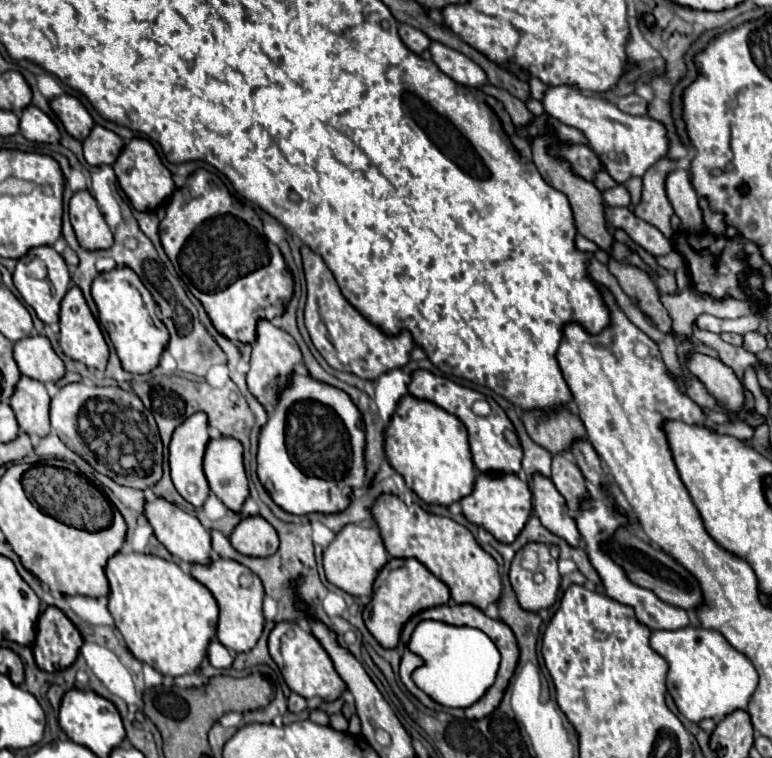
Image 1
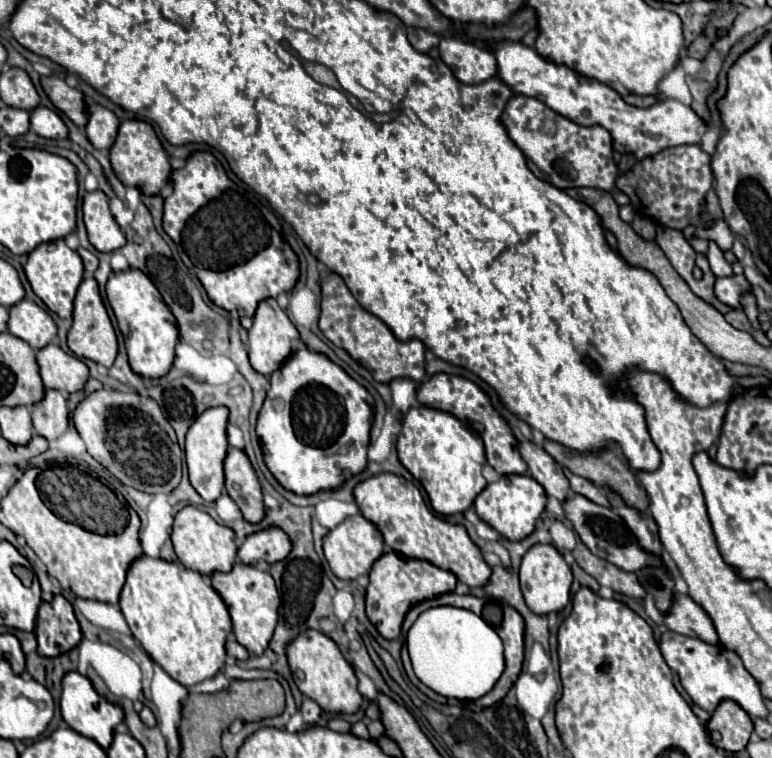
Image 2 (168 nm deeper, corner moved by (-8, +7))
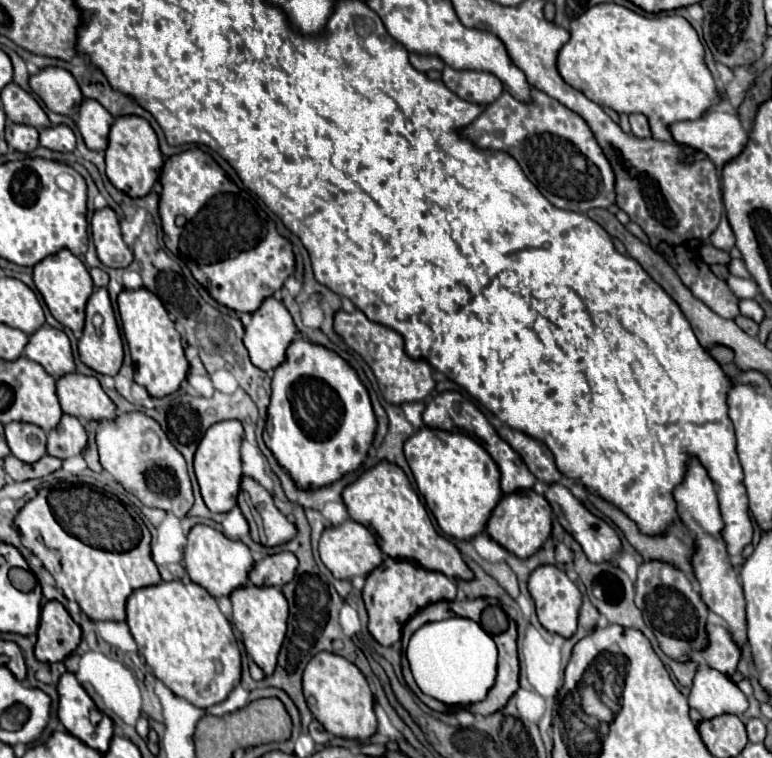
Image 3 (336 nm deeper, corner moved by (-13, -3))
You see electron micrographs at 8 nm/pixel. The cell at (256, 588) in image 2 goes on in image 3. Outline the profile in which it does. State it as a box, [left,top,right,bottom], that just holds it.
[230,583,288,675]

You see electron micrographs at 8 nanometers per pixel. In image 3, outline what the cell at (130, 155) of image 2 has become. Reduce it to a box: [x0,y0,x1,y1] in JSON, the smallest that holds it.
[106,117,164,199]

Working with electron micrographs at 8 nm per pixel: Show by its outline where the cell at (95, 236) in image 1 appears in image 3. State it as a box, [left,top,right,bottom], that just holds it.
[90,207,132,267]

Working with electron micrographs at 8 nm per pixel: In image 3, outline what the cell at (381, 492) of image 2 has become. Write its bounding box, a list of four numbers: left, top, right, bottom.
[342,461,474,581]

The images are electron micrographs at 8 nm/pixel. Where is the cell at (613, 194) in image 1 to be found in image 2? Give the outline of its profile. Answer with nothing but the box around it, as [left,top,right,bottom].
[501,95,617,191]

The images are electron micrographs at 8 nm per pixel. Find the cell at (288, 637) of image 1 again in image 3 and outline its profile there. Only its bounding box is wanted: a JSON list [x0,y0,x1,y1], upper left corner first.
[302,651,376,739]

